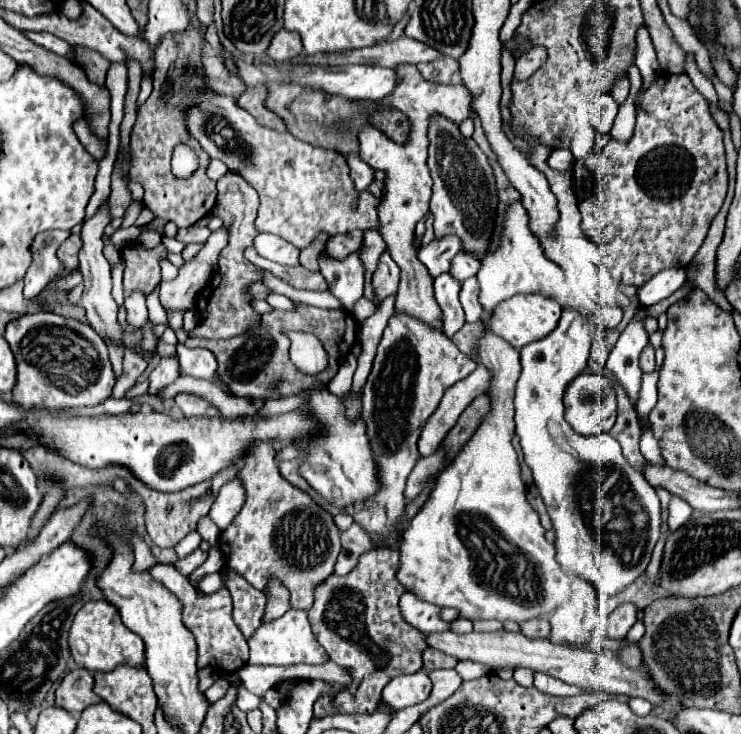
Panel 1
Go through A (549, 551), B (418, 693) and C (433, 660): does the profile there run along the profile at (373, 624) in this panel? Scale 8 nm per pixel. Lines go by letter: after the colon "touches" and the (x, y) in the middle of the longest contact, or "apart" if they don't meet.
A: touches (397, 568)
B: touches (395, 677)
C: touches (422, 657)

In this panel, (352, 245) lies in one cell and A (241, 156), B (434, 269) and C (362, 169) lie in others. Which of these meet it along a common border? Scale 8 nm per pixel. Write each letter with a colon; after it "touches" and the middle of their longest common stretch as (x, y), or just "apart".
A: touches (346, 232)
B: apart
C: apart

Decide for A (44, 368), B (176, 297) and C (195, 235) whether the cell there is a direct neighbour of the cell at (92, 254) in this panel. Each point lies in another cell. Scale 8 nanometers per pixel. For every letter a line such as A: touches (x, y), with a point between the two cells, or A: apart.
A: touches (95, 330)
B: apart
C: apart

